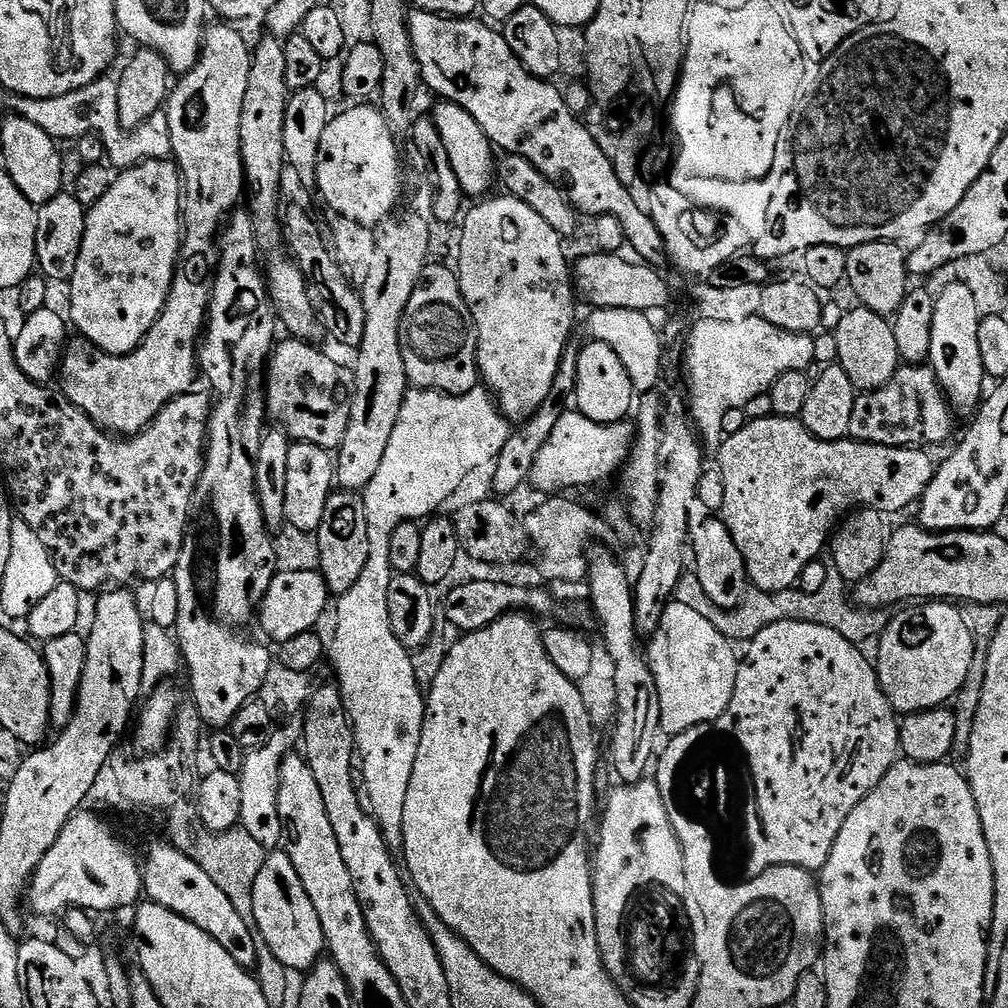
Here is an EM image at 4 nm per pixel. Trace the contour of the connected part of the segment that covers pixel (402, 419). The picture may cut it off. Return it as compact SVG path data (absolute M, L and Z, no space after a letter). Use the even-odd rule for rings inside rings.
M477 386L465 396L448 396L444 392L431 390L410 390L404 399L402 414L398 414L398 426L394 426L394 434L390 434L390 446L386 446L382 466L378 466L378 474L374 474L374 478L362 492L370 530L370 558L368 568L362 570L359 584L350 586L350 590L339 597L336 637L330 640L330 660L332 656L332 668L336 671L334 680L344 695L344 705L348 707L348 717L351 718L356 733L358 760L366 774L363 791L370 803L371 815L380 825L380 831L388 843L388 851L393 854L403 853L404 850L406 794L410 786L410 774L414 774L414 762L418 758L418 746L424 729L426 696L415 678L413 657L409 649L398 642L390 622L390 584L394 575L390 562L390 542L398 526L411 520L427 521L433 514L439 513L443 509L440 507L467 482L468 448L499 450L506 446L509 435L508 417L494 403L491 391L483 387Z

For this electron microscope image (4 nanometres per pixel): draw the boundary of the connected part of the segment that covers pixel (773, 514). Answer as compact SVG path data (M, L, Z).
M775 414L767 416L764 420L748 420L745 425L745 428L738 429L733 436L731 433L718 448L718 451L720 451L718 467L725 476L726 488L722 519L724 525L730 530L734 542L738 546L738 550L742 550L742 558L746 562L749 581L762 592L781 592L787 588L797 587L800 583L800 575L805 570L807 564L811 560L817 559L821 555L820 551L823 548L825 551L826 545L830 540L830 533L837 527L841 517L849 510L856 510L863 506L865 508L876 508L885 514L900 512L903 508L910 507L912 503L913 507L923 497L925 490L928 489L928 483L932 480L934 463L932 464L931 458L924 453L927 451L920 448L887 448L881 444L862 444L860 441L851 438L820 440L814 434L810 434L810 430L799 419Z

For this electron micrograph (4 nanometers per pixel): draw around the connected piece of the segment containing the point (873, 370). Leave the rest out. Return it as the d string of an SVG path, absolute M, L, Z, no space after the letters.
M856 306L856 309L845 311L841 325L834 332L838 342L838 363L846 370L850 382L857 390L871 390L886 386L890 378L902 367L898 342L894 342L894 330L892 324L877 312L871 312L869 308Z

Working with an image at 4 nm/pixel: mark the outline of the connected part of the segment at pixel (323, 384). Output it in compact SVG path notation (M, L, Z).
M287 339L275 345L266 369L268 416L284 424L280 426L293 441L339 449L351 422L352 398L356 395L355 371L319 352L315 343Z

